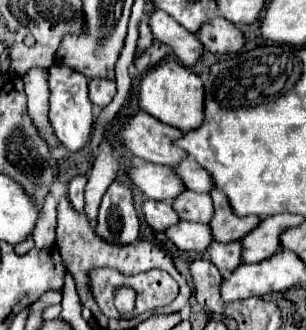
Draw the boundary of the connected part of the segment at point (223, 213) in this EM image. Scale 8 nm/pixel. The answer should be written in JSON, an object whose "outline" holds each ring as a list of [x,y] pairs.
{"outline":[[[212,189],[210,197],[214,203],[214,219],[210,219],[208,227],[214,235],[214,241],[222,241],[222,243],[238,241],[258,225],[260,217],[256,217],[256,215],[248,215],[248,217],[234,215],[230,211],[230,203],[228,203],[226,195],[222,195],[222,191]]]}

